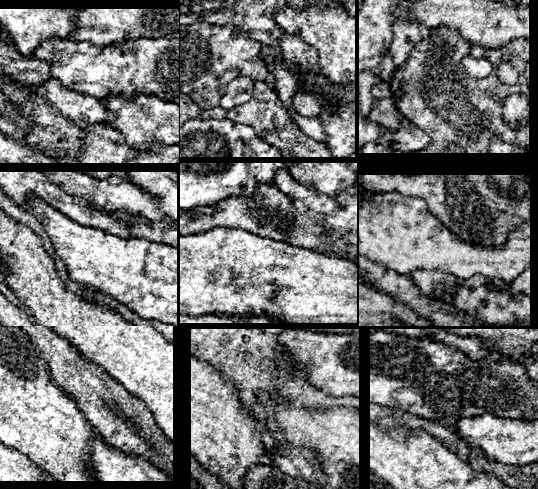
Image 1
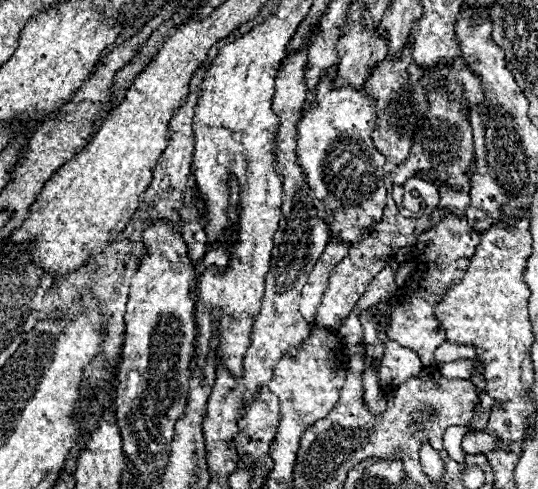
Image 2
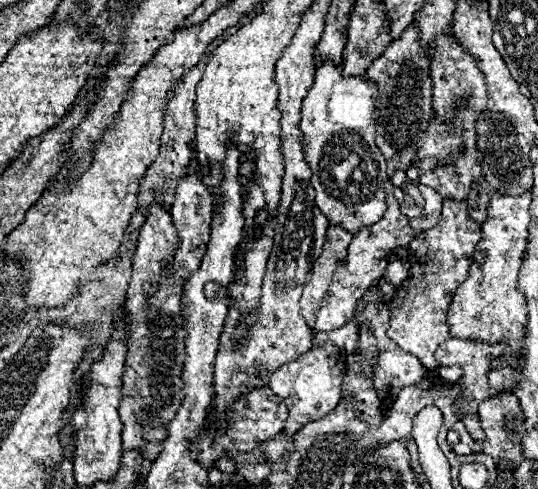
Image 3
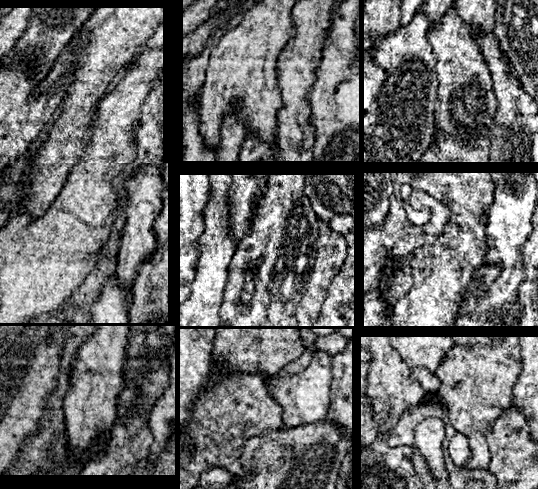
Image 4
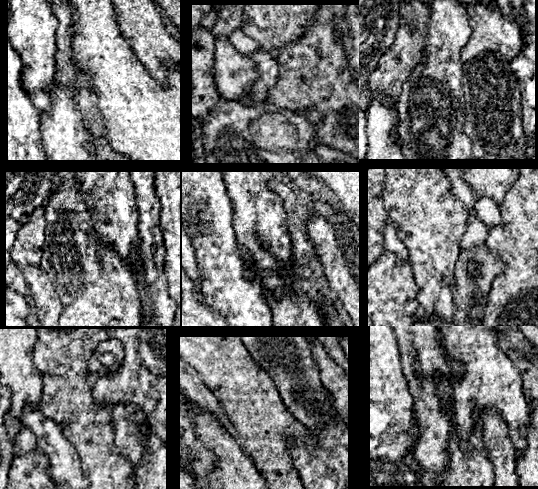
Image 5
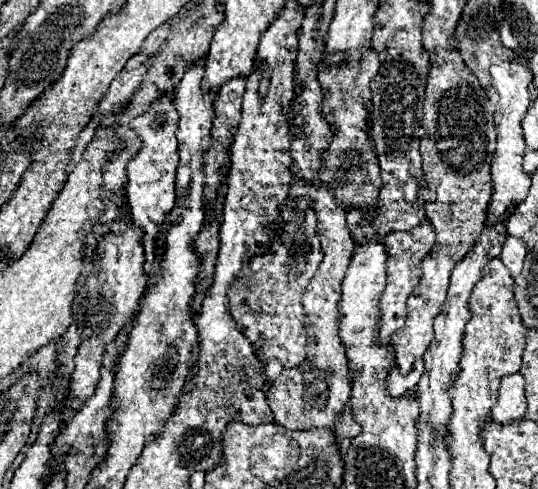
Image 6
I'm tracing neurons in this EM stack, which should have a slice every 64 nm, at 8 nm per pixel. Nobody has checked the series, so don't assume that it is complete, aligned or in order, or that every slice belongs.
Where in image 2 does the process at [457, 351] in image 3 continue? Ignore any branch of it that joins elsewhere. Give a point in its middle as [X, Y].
[448, 353]

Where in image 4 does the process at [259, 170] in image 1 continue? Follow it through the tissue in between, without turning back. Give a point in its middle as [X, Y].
[345, 188]

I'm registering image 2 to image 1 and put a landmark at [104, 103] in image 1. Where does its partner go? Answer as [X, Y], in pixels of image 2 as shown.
[402, 67]

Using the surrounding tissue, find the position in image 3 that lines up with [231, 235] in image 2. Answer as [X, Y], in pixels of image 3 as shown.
[231, 235]

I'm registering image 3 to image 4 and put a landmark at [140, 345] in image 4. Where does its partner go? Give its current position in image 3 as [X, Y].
[145, 359]

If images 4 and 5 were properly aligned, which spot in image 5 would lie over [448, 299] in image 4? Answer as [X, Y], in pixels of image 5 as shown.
[80, 454]

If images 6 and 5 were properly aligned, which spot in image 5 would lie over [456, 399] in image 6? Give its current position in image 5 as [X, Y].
[448, 241]

